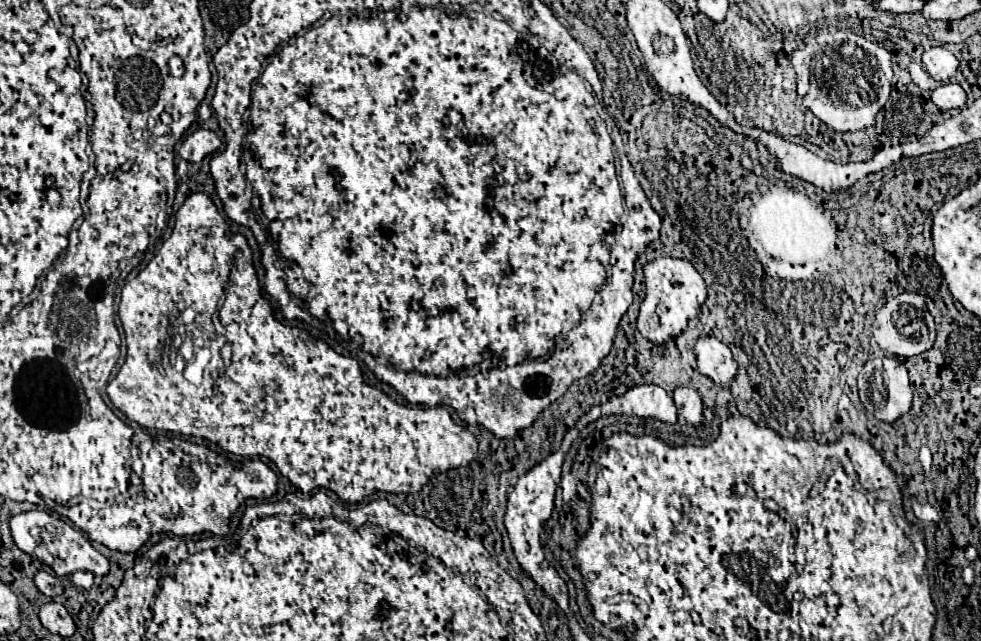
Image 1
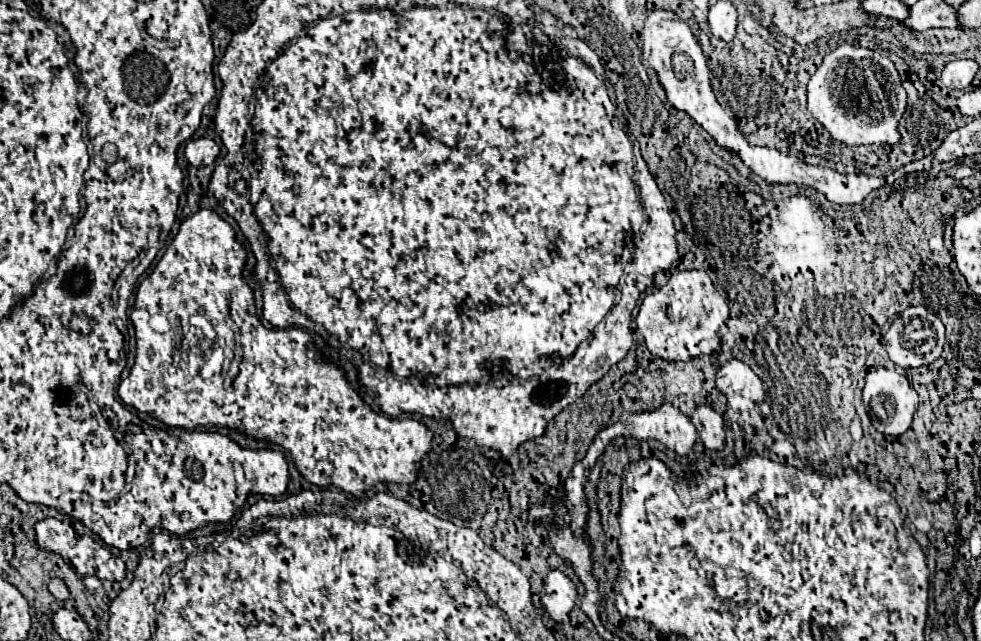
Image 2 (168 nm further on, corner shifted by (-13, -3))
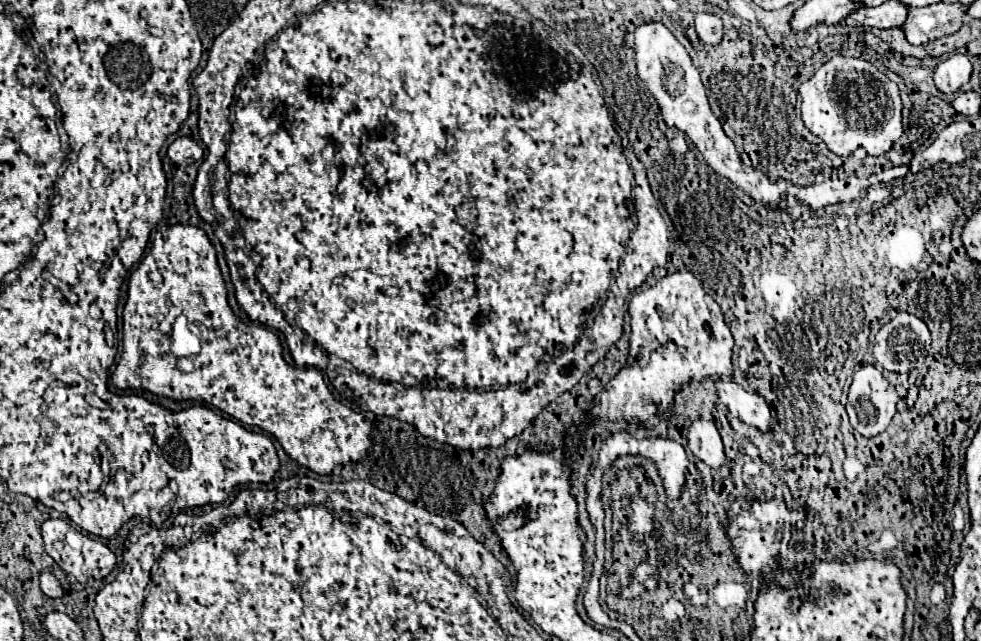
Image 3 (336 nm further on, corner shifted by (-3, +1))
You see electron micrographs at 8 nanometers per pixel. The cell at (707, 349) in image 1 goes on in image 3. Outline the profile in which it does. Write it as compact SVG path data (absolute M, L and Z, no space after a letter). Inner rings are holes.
M720 378L716 382L720 400L728 406L728 410L738 416L744 424L770 434L772 432L772 416L764 398L756 392L748 392L744 386L736 384L732 378Z

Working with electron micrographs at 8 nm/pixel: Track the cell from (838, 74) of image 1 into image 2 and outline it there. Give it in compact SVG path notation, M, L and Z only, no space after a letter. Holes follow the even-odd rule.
M840 44L824 56L808 82L808 110L834 140L844 144L896 144L900 140L896 126L906 110L906 90L888 56L862 46Z

